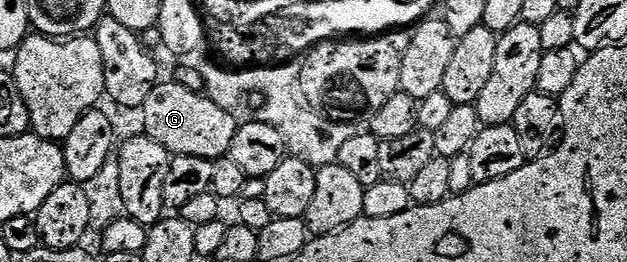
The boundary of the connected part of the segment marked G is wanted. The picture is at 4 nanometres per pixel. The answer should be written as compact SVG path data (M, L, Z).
M175 81L164 82L157 82L150 97L146 97L142 108L143 134L158 141L158 145L165 147L173 156L189 155L213 161L224 159L231 152L236 137L237 116L223 111L207 94L186 89Z

